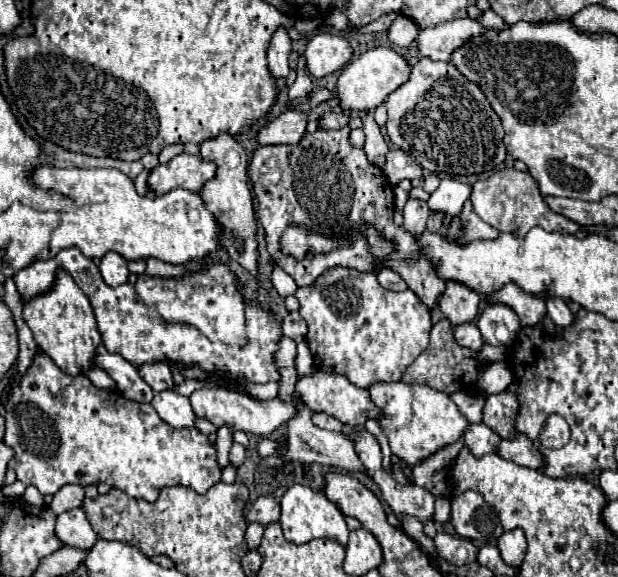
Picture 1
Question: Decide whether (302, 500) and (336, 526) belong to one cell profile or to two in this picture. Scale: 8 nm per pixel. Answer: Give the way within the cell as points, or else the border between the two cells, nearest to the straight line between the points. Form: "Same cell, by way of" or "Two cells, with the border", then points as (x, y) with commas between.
Same cell, by way of (310, 506), (326, 524)

